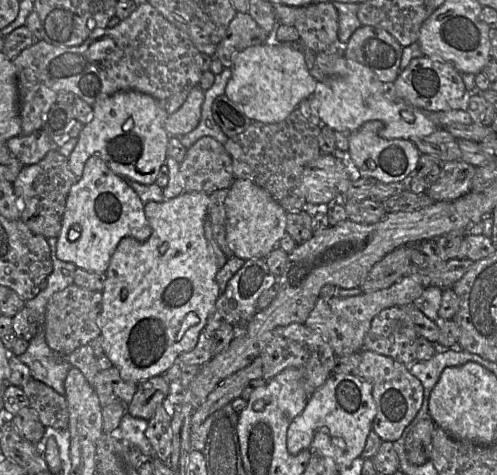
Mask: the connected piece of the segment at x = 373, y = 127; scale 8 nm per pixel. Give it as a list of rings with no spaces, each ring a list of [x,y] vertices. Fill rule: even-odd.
[[[372,120],[364,123],[361,127],[350,133],[348,162],[358,169],[362,178],[373,178],[382,183],[402,182],[416,169],[421,153],[412,141],[381,138],[379,136],[379,131],[383,126],[382,121]]]

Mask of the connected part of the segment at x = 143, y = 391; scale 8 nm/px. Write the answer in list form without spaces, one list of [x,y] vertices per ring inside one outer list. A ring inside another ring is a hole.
[[[155,376],[137,384],[137,391],[127,406],[127,413],[149,420],[169,394],[170,386],[163,376]]]

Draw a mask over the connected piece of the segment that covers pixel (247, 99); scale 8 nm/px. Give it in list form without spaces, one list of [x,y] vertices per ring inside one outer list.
[[[268,37],[265,44],[250,46],[235,57],[224,94],[252,121],[281,122],[315,91],[317,80],[311,76],[303,54],[294,45],[272,42]]]

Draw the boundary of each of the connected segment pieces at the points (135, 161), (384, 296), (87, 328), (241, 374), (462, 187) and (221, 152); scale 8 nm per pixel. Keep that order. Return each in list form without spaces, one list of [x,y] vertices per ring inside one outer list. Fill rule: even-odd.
[[[118,91],[97,101],[91,119],[83,126],[68,158],[70,170],[79,179],[85,162],[95,155],[122,178],[144,185],[154,183],[167,158],[170,136],[165,130],[165,122],[168,116],[158,100],[138,91]]]
[[[410,275],[404,276],[390,287],[357,296],[330,298],[319,297],[304,325],[319,333],[330,344],[336,357],[361,351],[371,321],[383,309],[412,304],[424,291],[424,287]]]
[[[74,284],[55,293],[48,301],[45,312],[45,339],[49,348],[67,356],[100,336],[99,315],[102,292],[86,290]]]
[[[257,357],[252,363],[221,381],[192,416],[191,433],[195,432],[210,415],[241,397],[248,383],[262,378],[262,373],[262,359]]]
[[[462,160],[441,163],[438,180],[425,194],[434,202],[453,201],[470,192],[476,167]]]
[[[213,137],[198,139],[180,164],[185,192],[204,192],[210,195],[220,189],[229,189],[235,177],[232,159],[224,146]]]

